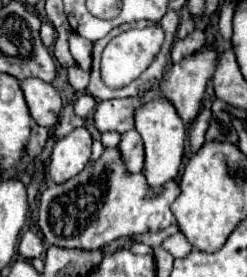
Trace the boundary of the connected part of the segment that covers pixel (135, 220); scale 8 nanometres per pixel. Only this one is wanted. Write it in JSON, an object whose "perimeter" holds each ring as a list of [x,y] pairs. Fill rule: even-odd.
{"perimeter":[[[105,148],[95,164],[87,164],[75,178],[49,186],[39,202],[39,228],[51,246],[97,250],[117,238],[131,238],[145,232],[157,232],[175,222],[171,204],[179,196],[177,182],[169,182],[165,192],[147,198],[143,174],[129,176],[121,164],[117,148]]]}

